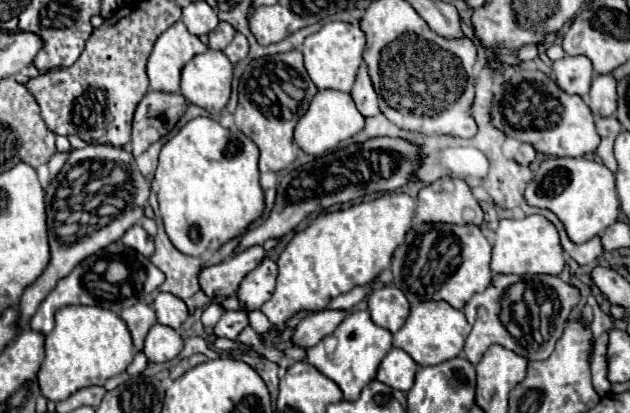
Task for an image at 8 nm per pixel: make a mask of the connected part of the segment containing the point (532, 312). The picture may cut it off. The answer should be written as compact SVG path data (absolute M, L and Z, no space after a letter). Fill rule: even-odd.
M493 275L491 285L483 293L475 293L463 309L472 326L463 353L473 365L477 365L491 345L501 345L529 361L543 361L555 351L555 343L563 335L565 323L579 301L579 289L553 275ZM519 283L523 285L523 291L515 289Z

